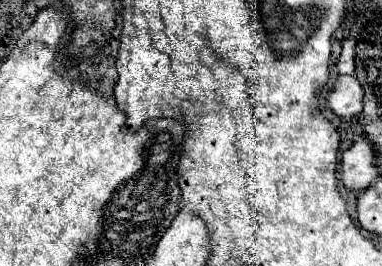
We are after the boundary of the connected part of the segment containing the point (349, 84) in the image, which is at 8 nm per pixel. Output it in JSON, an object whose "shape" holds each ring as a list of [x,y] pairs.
{"shape":[[[339,76],[325,98],[325,106],[343,120],[355,118],[363,108],[363,88],[355,76]]]}

